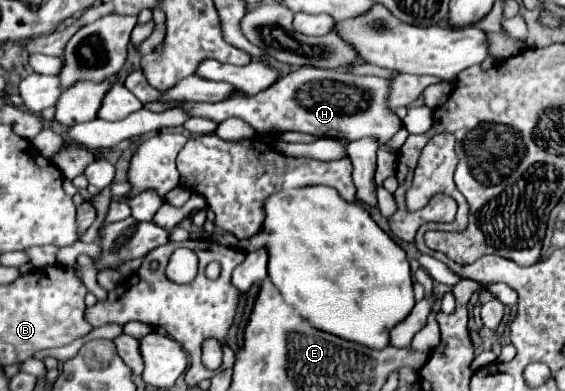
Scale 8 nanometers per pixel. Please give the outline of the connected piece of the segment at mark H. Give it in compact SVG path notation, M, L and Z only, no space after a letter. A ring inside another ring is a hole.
M299 67L289 75L275 81L275 85L251 97L231 97L219 103L181 103L189 117L205 117L215 123L223 123L231 117L249 123L255 133L271 131L301 131L315 137L345 137L349 141L373 135L381 145L399 129L399 117L387 109L389 85L381 77L357 77L341 69L317 69Z

